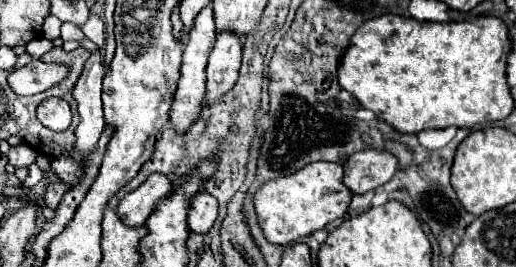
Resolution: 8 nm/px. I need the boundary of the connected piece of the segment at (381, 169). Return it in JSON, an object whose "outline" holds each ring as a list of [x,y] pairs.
{"outline":[[[365,149],[351,155],[345,165],[343,183],[353,193],[367,193],[375,187],[387,183],[399,169],[399,159],[389,151]]]}

